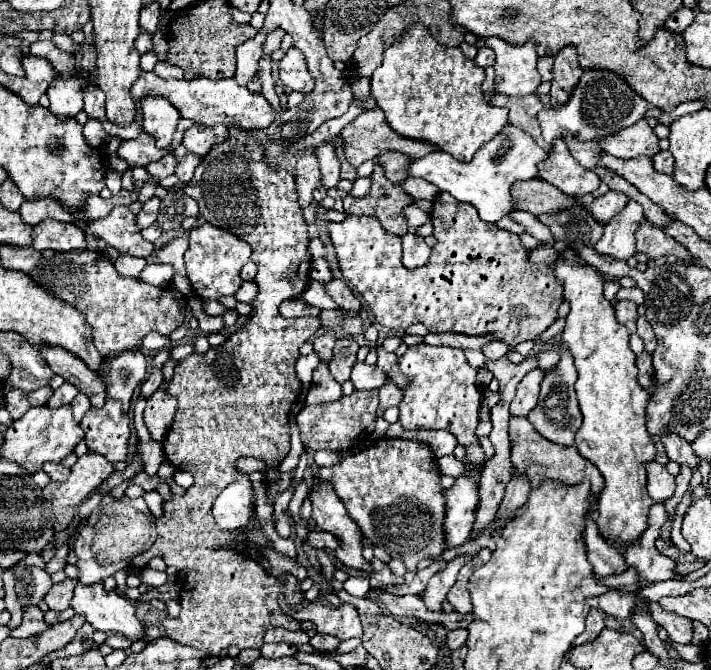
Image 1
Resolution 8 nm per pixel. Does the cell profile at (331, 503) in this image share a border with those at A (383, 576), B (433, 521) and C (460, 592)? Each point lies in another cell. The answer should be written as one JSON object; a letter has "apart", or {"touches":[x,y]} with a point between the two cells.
{"A":{"touches":[372,568]},"B":{"touches":[342,504]},"C":"apart"}

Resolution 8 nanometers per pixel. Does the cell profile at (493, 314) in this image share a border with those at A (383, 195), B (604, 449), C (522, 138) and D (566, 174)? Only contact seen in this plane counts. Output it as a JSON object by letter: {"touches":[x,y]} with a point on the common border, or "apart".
{"A":{"touches":[379,223]},"B":{"touches":[558,280]},"C":{"touches":[469,205]},"D":"apart"}

